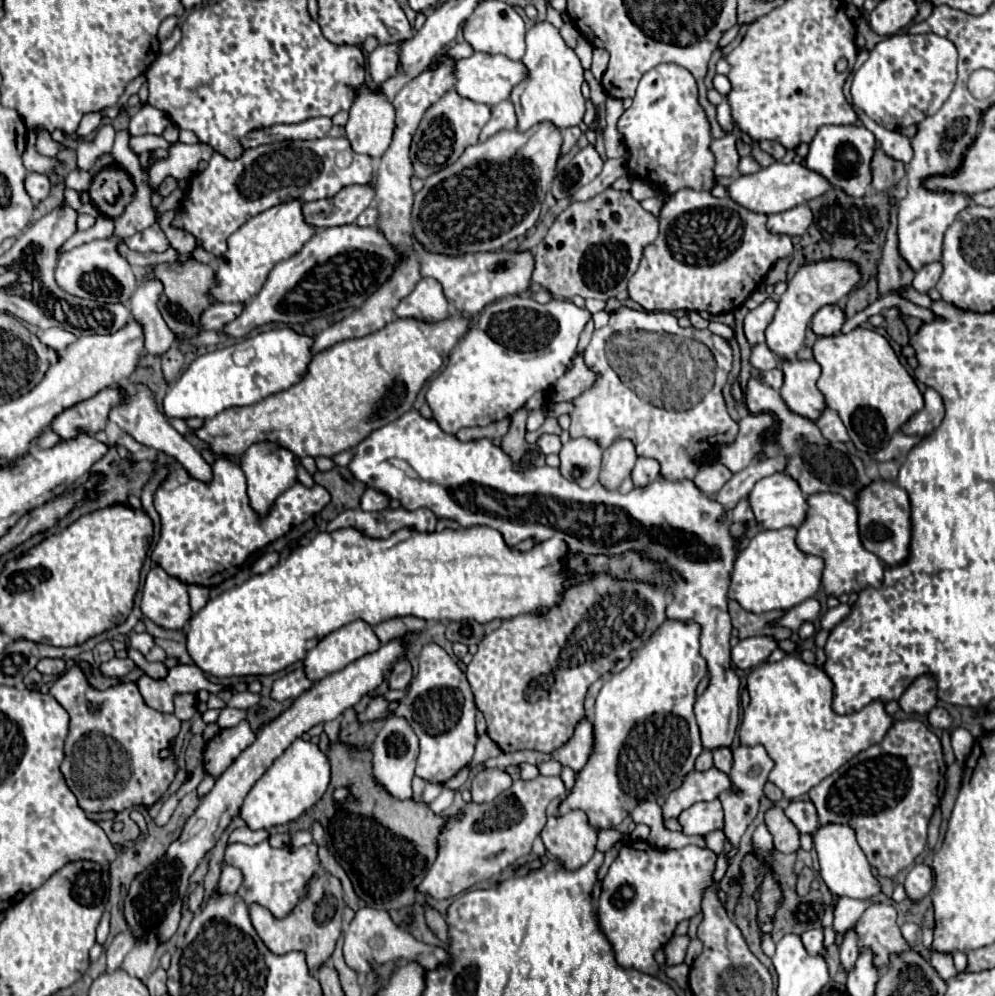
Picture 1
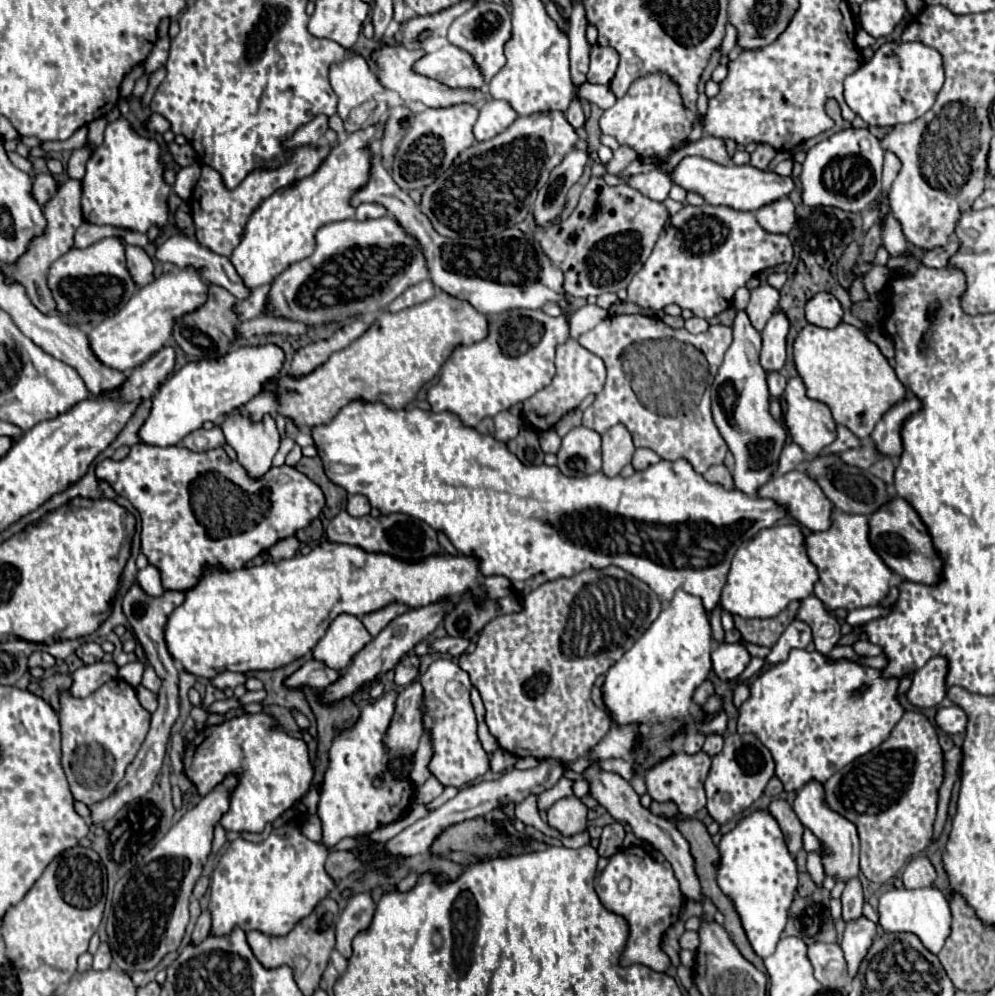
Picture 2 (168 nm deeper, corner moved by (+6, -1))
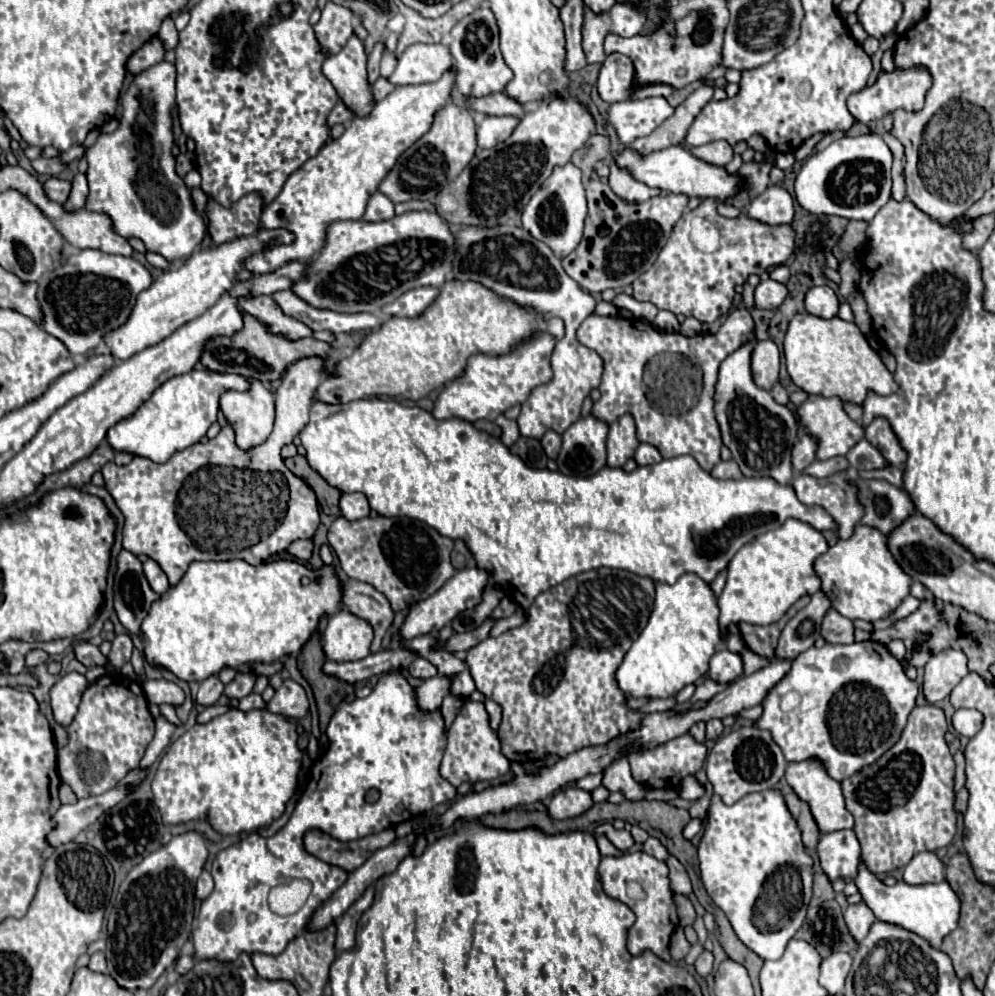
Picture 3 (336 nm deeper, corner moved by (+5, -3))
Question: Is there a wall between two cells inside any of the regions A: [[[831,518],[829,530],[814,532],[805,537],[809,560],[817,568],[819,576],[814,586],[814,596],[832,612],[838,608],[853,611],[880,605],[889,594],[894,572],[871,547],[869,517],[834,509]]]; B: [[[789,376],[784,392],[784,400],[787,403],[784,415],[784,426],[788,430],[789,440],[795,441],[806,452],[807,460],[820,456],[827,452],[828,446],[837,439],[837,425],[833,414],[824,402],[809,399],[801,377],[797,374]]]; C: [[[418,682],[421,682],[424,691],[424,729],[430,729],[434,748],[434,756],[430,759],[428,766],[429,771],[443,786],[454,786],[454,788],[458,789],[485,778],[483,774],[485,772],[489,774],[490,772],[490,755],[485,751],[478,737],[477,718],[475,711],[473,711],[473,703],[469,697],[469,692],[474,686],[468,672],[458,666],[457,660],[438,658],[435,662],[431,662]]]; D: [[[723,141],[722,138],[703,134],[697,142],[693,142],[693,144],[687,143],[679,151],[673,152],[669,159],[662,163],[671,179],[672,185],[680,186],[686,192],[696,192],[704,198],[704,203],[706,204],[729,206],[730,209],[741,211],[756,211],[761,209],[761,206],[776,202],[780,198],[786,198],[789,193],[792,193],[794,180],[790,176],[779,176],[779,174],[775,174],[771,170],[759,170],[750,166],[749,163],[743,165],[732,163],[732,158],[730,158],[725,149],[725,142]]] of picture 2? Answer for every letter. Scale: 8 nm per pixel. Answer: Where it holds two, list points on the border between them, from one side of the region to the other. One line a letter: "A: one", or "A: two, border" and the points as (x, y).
A: one
B: one
C: one
D: two, border (731, 163), (721, 164), (699, 155), (685, 155), (672, 168), (670, 173)

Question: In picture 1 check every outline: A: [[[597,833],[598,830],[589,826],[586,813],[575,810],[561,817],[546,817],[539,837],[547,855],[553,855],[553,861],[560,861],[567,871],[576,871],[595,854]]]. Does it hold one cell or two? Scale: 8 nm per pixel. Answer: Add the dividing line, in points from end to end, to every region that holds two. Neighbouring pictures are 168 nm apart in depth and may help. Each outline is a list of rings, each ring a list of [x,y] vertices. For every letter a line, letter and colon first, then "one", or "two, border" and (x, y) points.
A: one

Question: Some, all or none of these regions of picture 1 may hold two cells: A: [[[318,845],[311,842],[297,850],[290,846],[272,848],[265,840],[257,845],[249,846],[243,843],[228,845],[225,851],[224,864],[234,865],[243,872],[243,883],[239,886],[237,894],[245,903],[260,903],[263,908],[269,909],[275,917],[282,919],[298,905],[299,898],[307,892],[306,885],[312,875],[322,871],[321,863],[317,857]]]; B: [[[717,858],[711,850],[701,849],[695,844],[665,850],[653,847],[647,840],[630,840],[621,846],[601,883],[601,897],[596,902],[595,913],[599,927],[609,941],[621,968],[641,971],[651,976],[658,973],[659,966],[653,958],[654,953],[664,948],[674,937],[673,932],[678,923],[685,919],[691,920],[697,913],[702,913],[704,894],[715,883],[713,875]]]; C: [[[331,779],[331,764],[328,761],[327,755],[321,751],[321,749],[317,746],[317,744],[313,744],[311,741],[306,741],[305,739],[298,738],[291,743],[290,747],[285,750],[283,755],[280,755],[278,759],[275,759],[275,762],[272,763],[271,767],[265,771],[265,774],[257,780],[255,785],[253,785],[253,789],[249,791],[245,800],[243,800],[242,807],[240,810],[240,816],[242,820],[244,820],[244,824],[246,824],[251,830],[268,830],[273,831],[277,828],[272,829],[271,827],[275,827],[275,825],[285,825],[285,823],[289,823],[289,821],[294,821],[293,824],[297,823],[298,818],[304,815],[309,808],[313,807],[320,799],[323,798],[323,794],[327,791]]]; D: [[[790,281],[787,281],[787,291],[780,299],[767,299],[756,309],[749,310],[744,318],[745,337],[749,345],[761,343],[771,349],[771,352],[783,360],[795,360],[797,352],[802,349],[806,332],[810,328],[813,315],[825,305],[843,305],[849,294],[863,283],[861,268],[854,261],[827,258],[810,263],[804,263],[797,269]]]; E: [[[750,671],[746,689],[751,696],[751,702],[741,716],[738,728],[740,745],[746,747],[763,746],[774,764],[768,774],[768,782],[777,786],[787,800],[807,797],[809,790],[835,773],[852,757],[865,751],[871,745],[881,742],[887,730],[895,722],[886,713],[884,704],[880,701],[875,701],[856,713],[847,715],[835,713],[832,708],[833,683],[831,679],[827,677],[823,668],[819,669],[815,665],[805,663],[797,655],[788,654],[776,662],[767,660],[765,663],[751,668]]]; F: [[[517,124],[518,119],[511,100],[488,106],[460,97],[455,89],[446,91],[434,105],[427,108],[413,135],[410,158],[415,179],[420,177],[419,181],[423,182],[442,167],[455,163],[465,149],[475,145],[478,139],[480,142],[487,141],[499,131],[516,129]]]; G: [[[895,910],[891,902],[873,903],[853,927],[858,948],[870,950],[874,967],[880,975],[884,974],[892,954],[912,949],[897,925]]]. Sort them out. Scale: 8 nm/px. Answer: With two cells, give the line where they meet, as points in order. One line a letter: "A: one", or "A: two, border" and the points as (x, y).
A: one
B: one
C: one
D: two, border (778, 301), (774, 316), (764, 333), (766, 342)
E: one
F: two, border (490, 106), (490, 117), (482, 126), (478, 135), (479, 138)
G: one

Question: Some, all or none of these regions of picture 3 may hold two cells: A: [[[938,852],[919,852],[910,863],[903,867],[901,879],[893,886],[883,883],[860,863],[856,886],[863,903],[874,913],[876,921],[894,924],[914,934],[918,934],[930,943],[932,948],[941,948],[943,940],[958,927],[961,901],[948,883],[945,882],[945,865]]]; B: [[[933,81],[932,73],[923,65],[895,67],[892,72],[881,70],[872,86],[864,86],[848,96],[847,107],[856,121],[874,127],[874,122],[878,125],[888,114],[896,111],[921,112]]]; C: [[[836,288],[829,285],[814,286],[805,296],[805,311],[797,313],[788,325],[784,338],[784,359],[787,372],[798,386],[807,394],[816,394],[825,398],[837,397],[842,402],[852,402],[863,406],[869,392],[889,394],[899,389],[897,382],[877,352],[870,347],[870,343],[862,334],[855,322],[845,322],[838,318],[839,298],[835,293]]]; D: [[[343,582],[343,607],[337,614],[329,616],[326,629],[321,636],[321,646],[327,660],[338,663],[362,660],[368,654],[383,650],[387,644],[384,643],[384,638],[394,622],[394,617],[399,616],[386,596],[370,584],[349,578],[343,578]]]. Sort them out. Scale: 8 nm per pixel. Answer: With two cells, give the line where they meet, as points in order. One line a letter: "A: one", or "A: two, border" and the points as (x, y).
A: two, border (900, 879), (915, 885), (944, 881)
B: one
C: two, border (804, 311), (822, 318), (836, 316)
D: two, border (343, 607), (363, 619), (372, 629), (371, 652)

